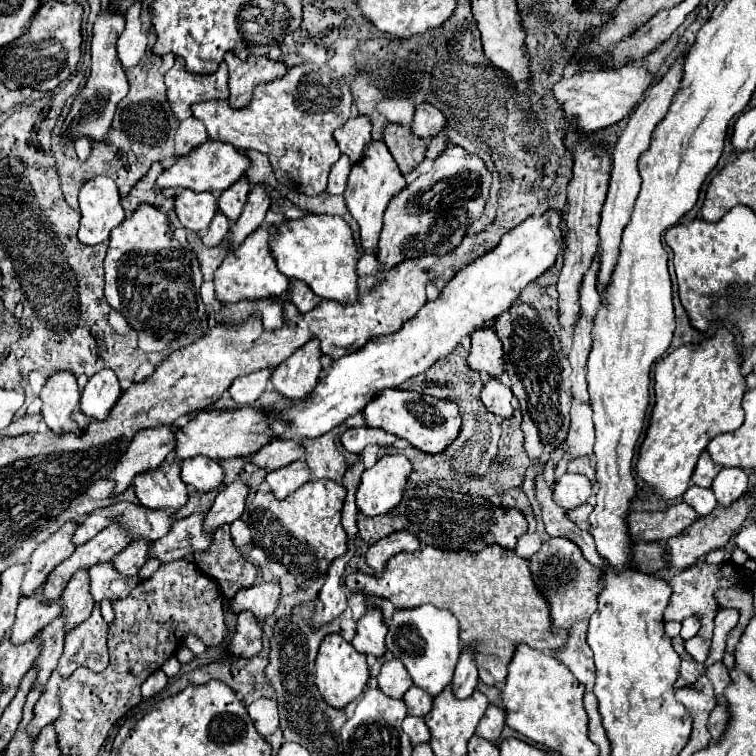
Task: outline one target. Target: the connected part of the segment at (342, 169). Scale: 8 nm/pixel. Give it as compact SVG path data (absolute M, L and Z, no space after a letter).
M342 155L342 157L332 165L332 171L330 171L330 177L328 177L328 187L326 187L326 193L328 193L328 195L342 195L342 193L344 193L350 167L352 167L352 165L350 165L350 161L348 161L346 155Z

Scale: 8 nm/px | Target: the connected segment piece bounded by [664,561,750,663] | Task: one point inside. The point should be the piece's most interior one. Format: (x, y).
(693, 589)

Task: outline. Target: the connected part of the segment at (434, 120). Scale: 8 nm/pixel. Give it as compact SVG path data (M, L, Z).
M422 103L416 107L414 113L414 121L412 121L412 135L428 139L440 133L440 129L444 127L446 117L430 103Z

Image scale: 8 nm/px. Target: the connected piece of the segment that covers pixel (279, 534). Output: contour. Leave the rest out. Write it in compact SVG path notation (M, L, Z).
M330 479L308 481L284 501L278 501L272 493L258 491L248 503L252 543L260 547L270 561L284 565L294 577L316 579L326 575L330 563L348 551L348 535L340 523L344 497L344 487Z

